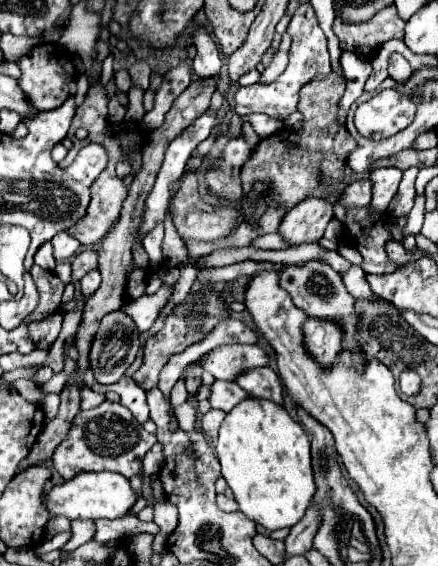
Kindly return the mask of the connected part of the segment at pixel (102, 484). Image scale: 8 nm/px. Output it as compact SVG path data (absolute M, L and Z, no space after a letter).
M78 472L74 478L56 484L46 494L46 510L52 516L66 516L68 520L76 518L122 518L136 502L136 492L130 488L130 482L116 472Z

